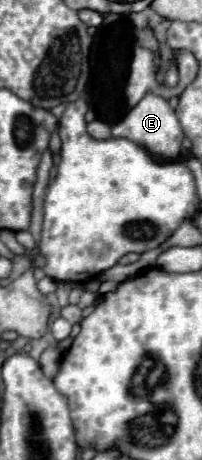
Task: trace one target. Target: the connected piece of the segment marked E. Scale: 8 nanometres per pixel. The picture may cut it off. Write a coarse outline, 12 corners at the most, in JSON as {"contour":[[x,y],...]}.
{"contour":[[146,95],[112,135],[158,161],[180,157],[184,133],[174,109]]}

